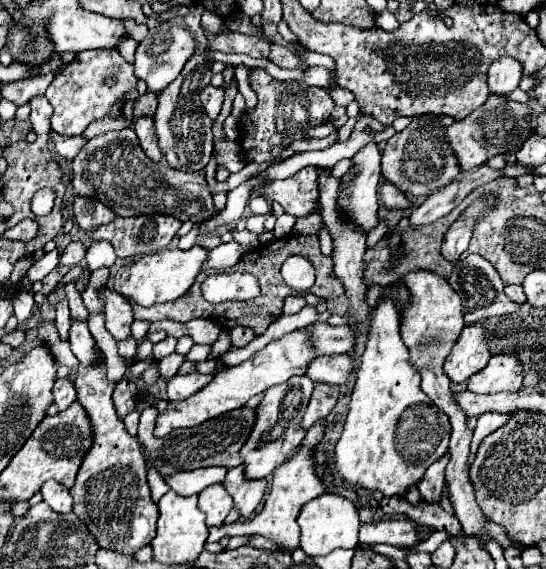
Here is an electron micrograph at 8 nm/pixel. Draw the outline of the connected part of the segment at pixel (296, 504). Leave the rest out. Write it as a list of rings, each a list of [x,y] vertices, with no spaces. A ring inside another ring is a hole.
[[[320,419],[316,425],[312,425],[312,427],[308,429],[304,441],[300,443],[300,449],[298,449],[282,467],[278,467],[278,469],[274,471],[272,489],[270,489],[268,497],[266,497],[266,503],[264,503],[262,511],[260,511],[254,519],[250,519],[244,523],[236,522],[224,524],[221,527],[210,527],[208,529],[207,542],[219,542],[225,536],[233,537],[258,533],[258,535],[264,535],[264,537],[268,537],[268,539],[272,539],[272,541],[284,545],[282,551],[292,553],[292,551],[298,547],[298,541],[300,541],[300,527],[298,527],[298,523],[296,523],[296,517],[298,517],[300,509],[304,507],[304,503],[308,503],[310,499],[314,499],[314,497],[318,497],[318,495],[324,493],[324,483],[320,481],[320,477],[318,477],[316,471],[314,471],[314,451],[316,451],[318,443],[320,443],[322,437],[324,437],[324,427],[326,427],[326,419]],[[300,481],[308,485],[308,495],[306,495],[306,499],[300,499],[300,497],[296,495],[296,493],[298,493],[298,491],[296,491],[296,485],[298,485]]]

